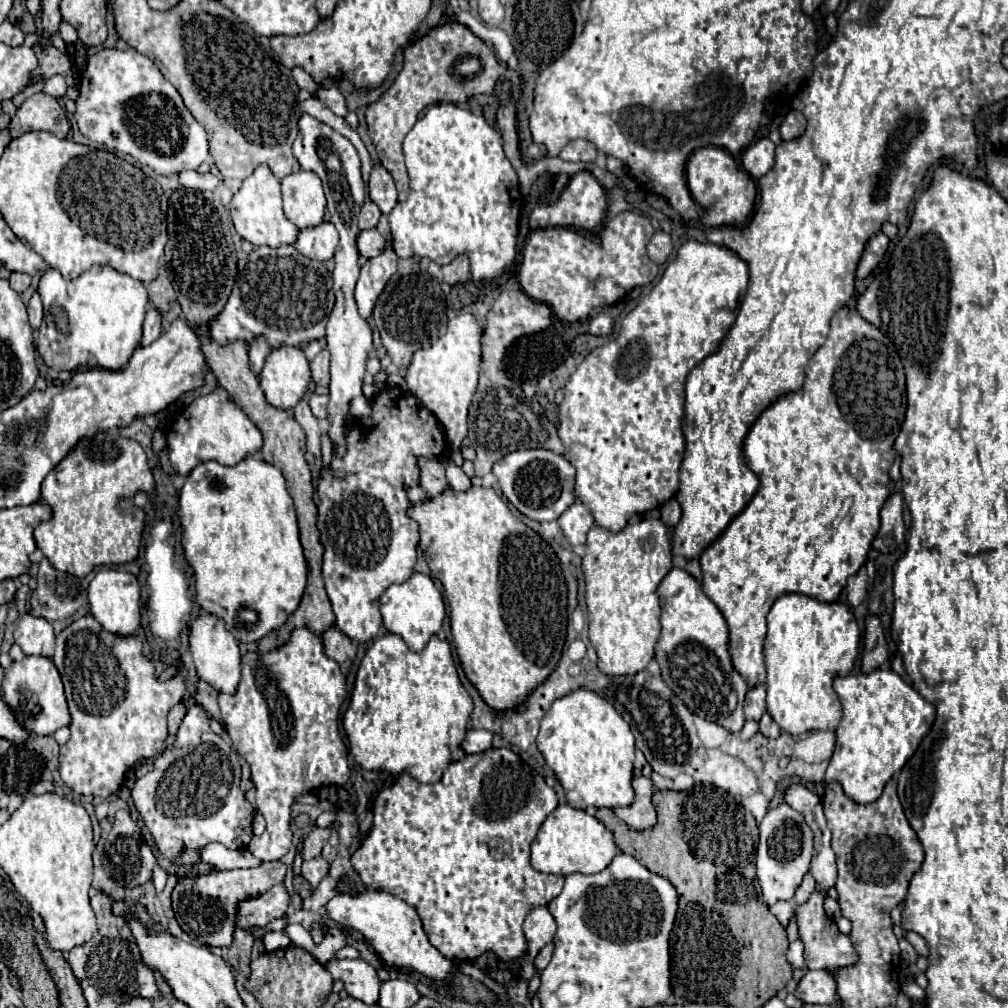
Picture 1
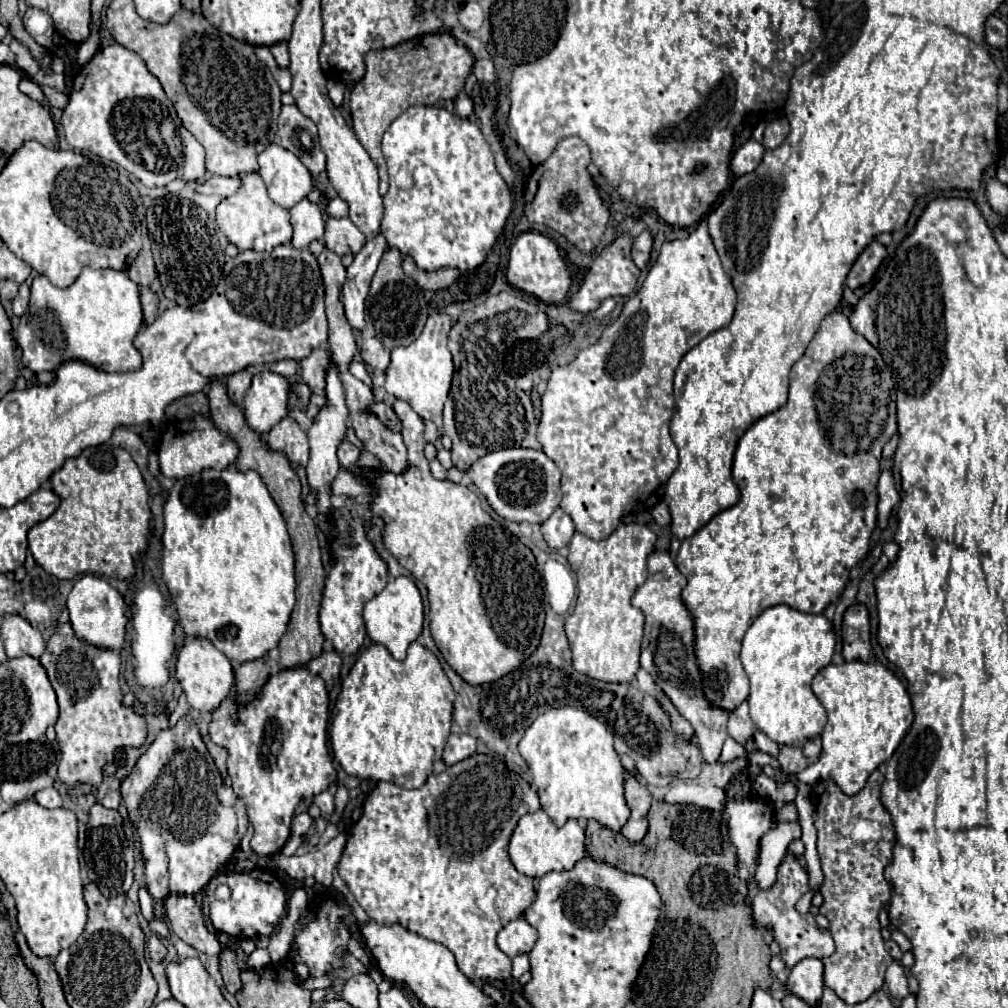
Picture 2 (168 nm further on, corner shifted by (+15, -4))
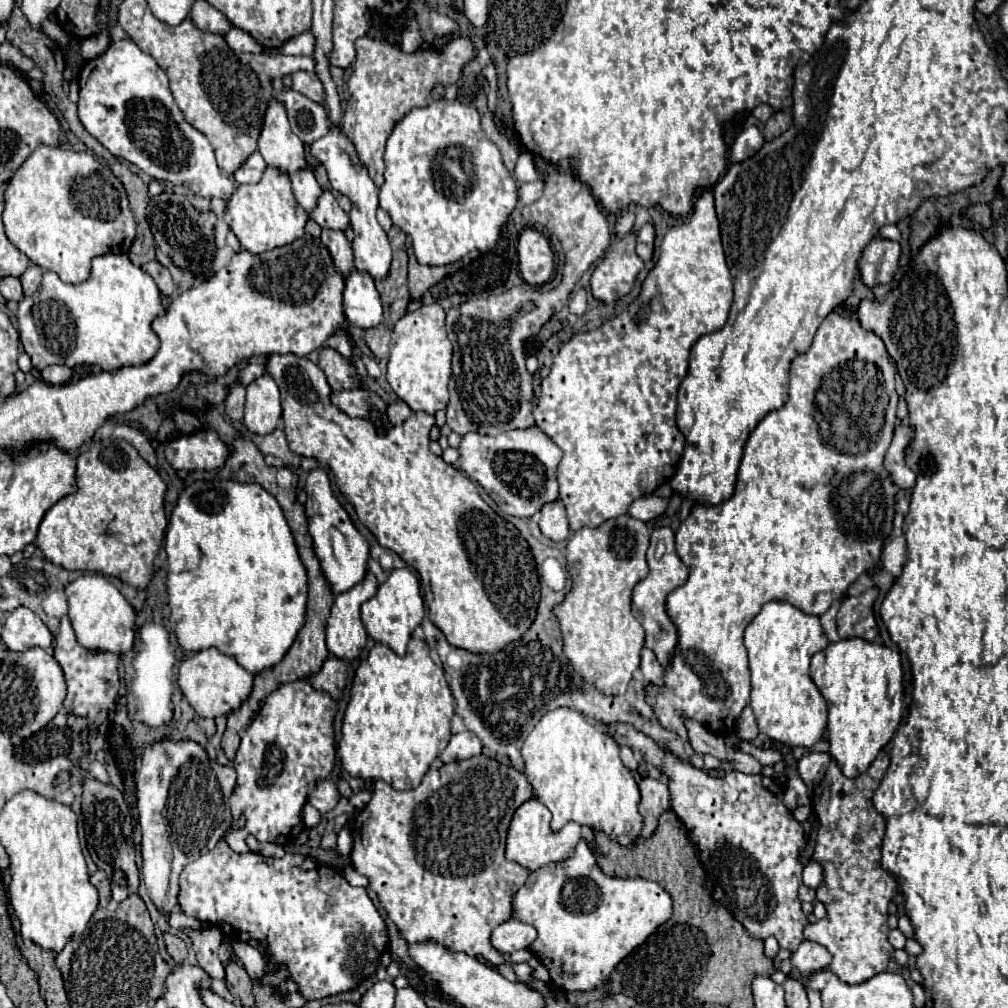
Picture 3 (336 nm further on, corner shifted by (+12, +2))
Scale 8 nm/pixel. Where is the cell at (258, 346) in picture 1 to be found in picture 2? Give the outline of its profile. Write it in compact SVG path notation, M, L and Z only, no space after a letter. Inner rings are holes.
M249 370L235 372L233 376L227 378L227 390L229 390L229 396L233 402L237 402L237 404L243 402L243 396L251 386L251 378L253 378L253 374Z

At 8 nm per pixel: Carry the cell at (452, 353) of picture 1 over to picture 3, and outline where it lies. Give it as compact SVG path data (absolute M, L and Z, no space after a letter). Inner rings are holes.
M434 302L404 314L404 318L400 318L400 322L396 322L394 326L386 380L396 392L396 396L404 400L412 410L434 414L436 410L444 410L448 404L452 342L446 336L444 318L446 312L438 302Z

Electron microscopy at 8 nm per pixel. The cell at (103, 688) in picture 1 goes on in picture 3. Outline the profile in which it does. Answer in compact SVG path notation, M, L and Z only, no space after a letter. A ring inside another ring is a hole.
M68 616L60 618L60 632L56 636L56 646L54 646L54 658L64 670L66 684L68 684L68 696L64 700L64 708L70 714L84 716L88 718L94 726L100 726L108 712L114 710L116 696L118 696L118 656L112 652L98 652L98 650L86 650L78 644L72 624Z

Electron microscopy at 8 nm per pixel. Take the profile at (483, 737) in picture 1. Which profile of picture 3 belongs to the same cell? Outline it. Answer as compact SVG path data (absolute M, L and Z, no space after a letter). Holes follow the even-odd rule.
M460 732L460 734L454 734L446 746L446 750L440 754L440 760L444 764L450 764L450 762L460 762L460 760L468 760L472 756L478 756L482 752L482 744L480 740L476 738L476 734L472 732Z

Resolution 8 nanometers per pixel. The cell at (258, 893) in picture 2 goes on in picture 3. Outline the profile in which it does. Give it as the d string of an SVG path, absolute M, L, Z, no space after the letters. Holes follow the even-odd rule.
M220 840L208 854L190 862L180 874L178 906L184 914L196 916L218 926L228 938L248 942L266 942L272 948L272 960L284 964L298 992L306 1000L322 1000L340 992L354 990L362 980L376 974L380 956L390 944L388 926L378 908L366 894L366 888L354 888L346 878L330 866L304 870L304 854L284 854L282 858L268 858L256 852L234 852Z

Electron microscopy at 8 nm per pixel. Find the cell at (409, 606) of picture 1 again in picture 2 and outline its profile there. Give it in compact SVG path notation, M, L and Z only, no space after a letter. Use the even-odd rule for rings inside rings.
M399 576L389 580L389 584L379 592L375 598L371 598L363 608L363 620L367 634L373 642L383 644L395 660L403 660L407 646L417 640L423 628L423 600L415 586L415 582L407 576Z

